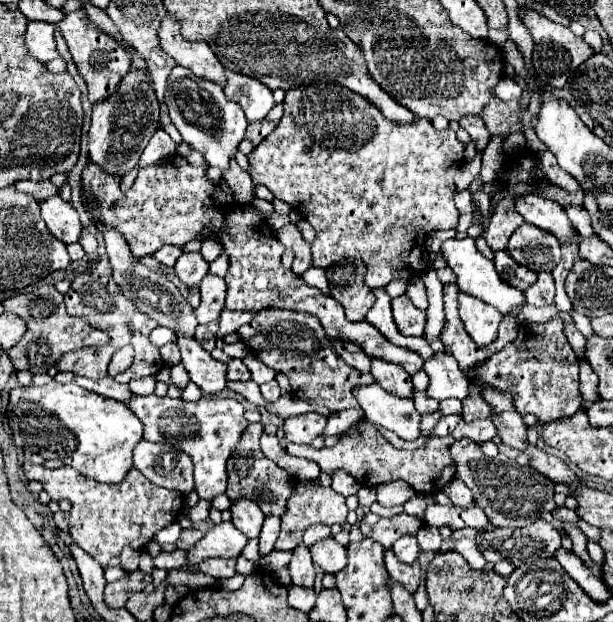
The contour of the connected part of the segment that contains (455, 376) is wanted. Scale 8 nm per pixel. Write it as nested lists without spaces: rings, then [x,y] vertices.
[[[435,353],[433,361],[425,361],[423,369],[427,371],[431,383],[427,387],[427,395],[443,401],[443,399],[465,399],[469,397],[469,379],[459,369],[457,361],[449,353]]]

